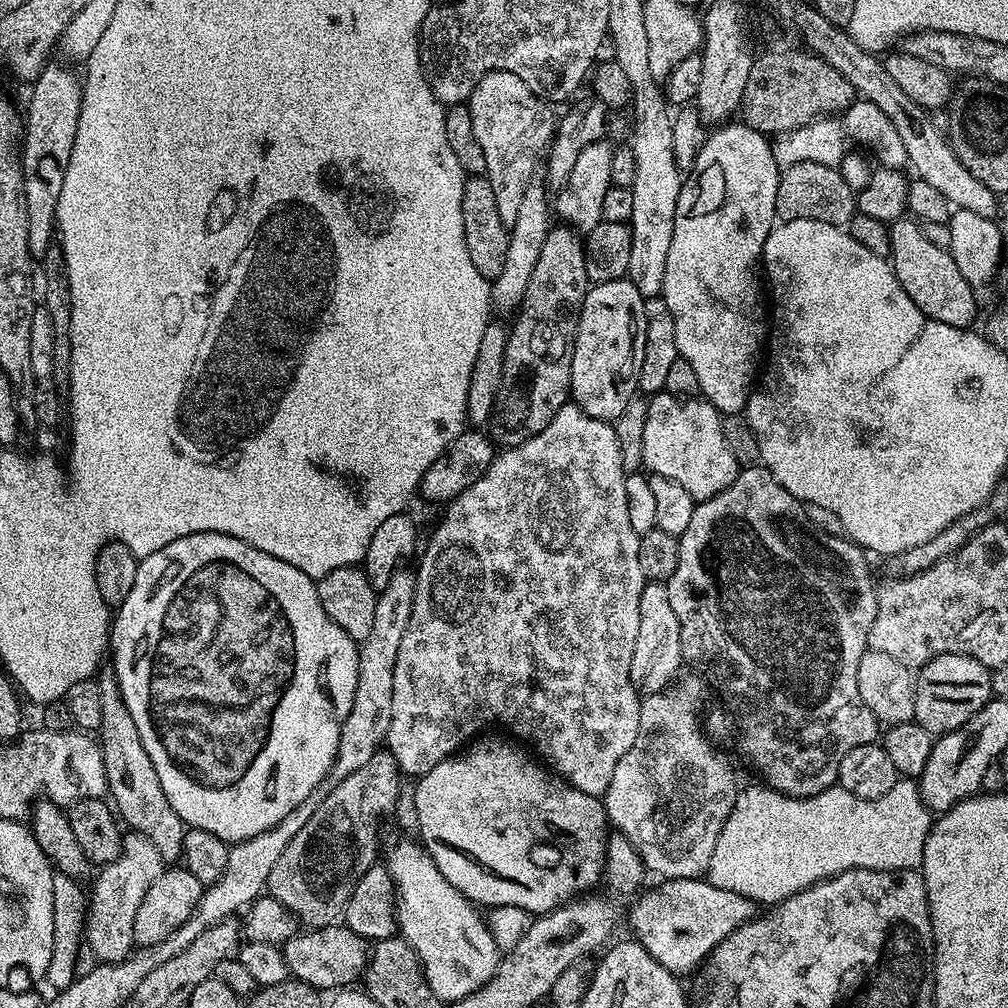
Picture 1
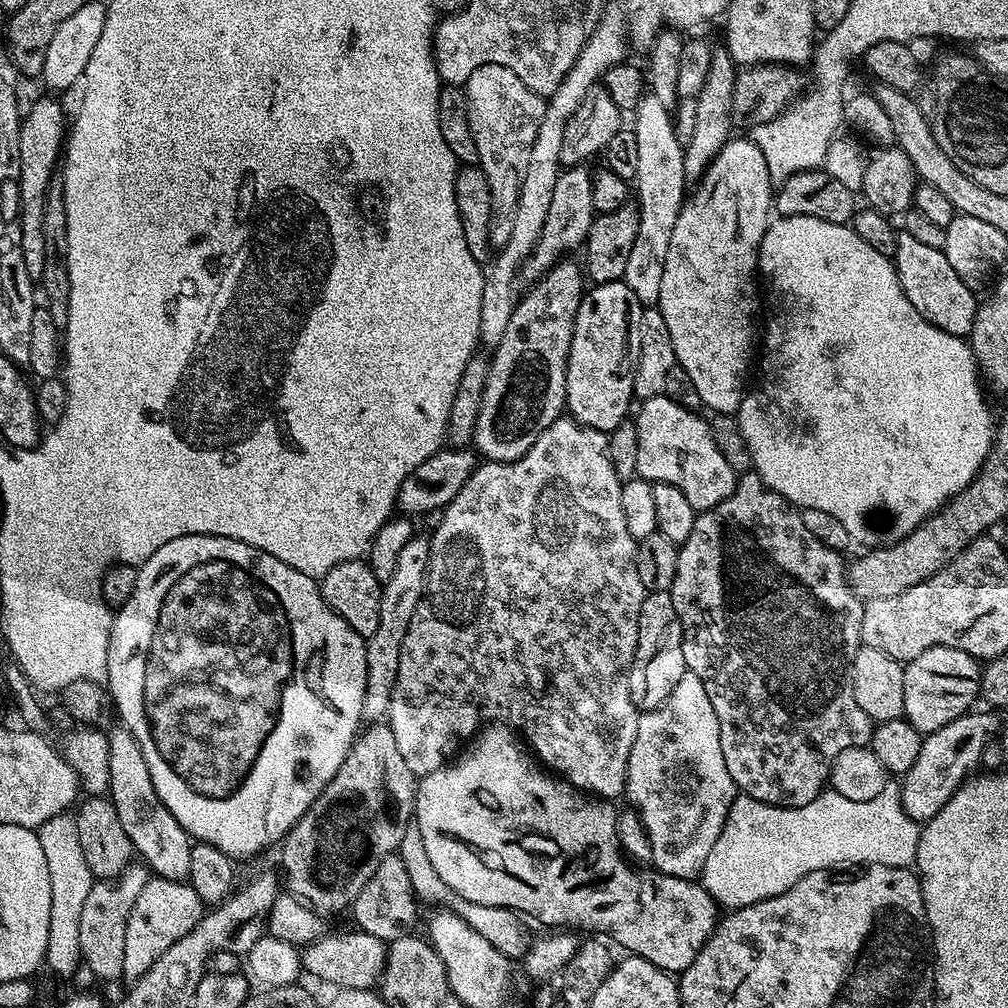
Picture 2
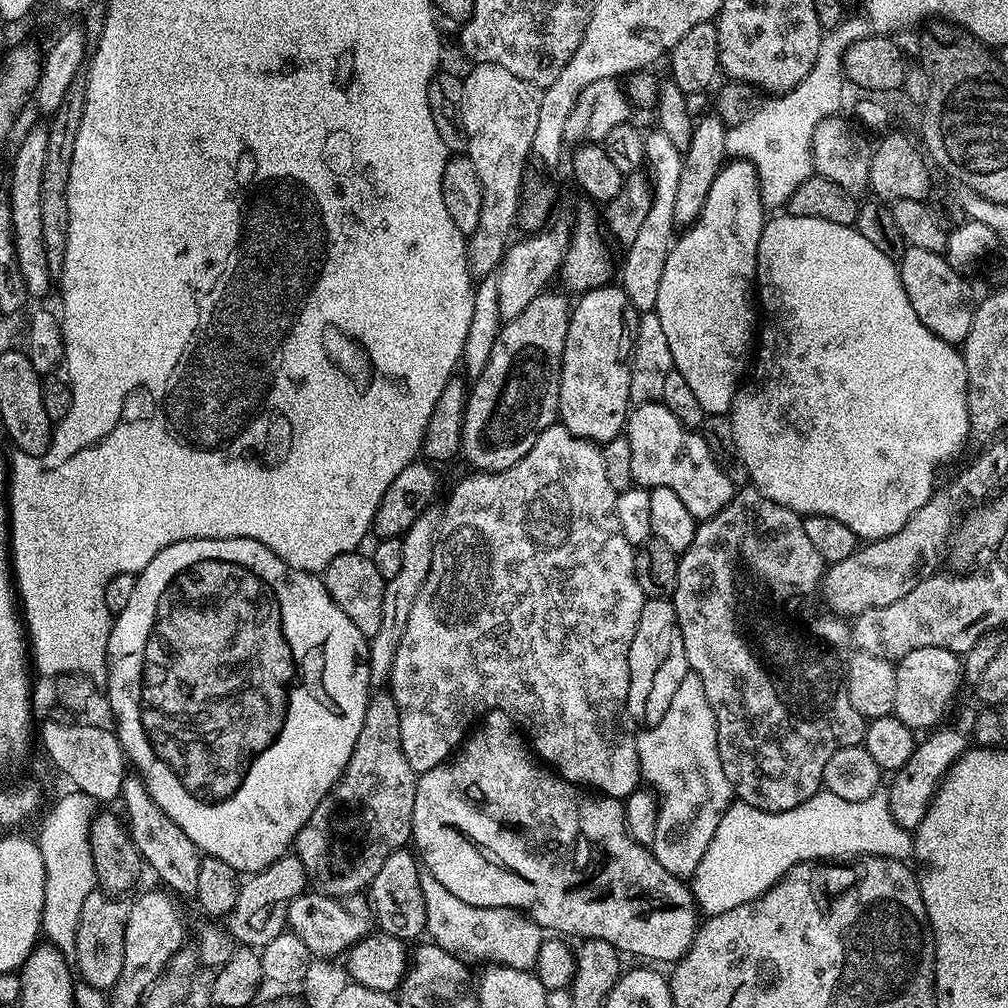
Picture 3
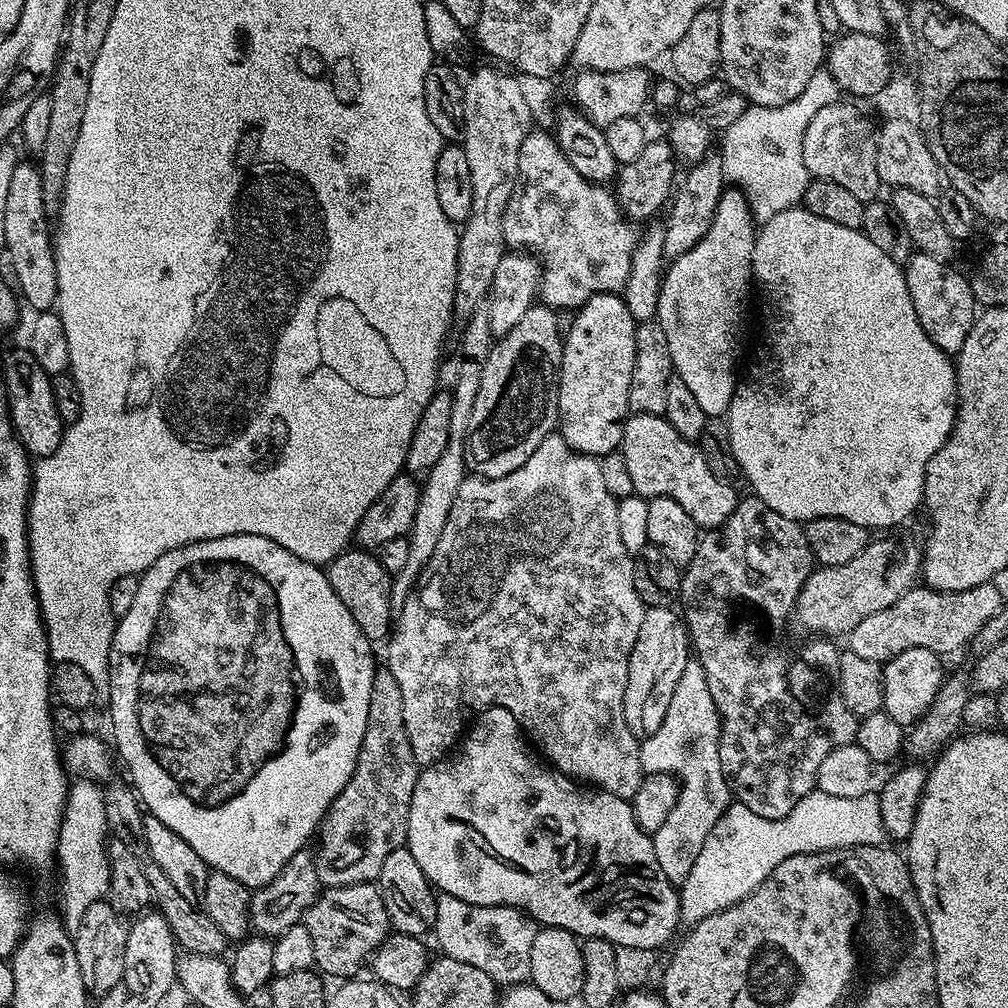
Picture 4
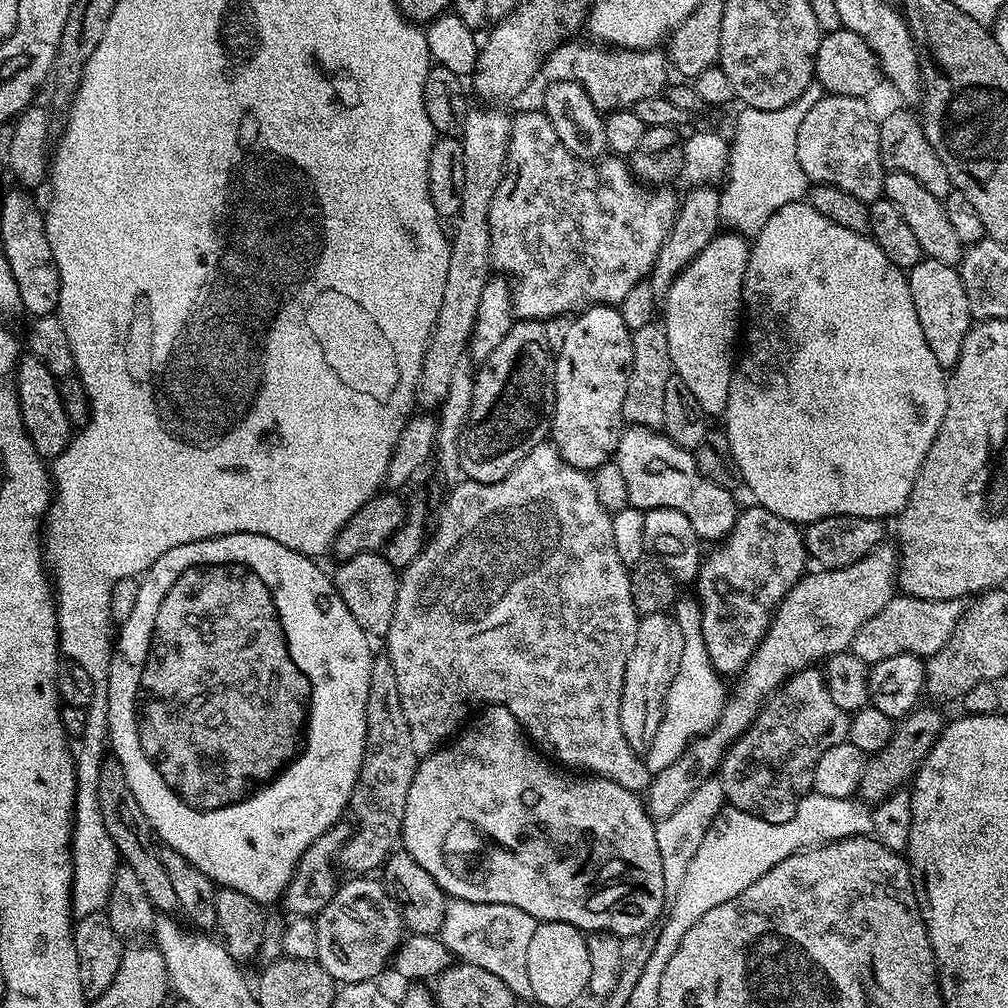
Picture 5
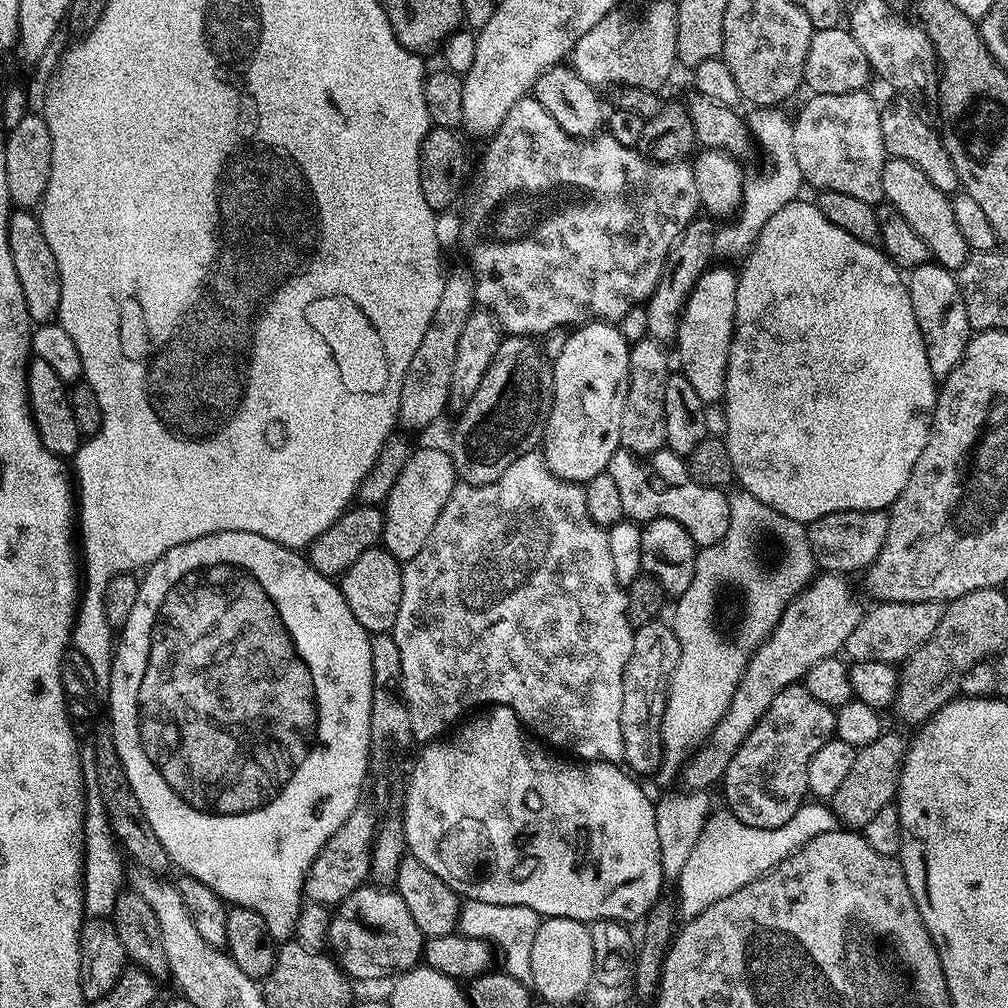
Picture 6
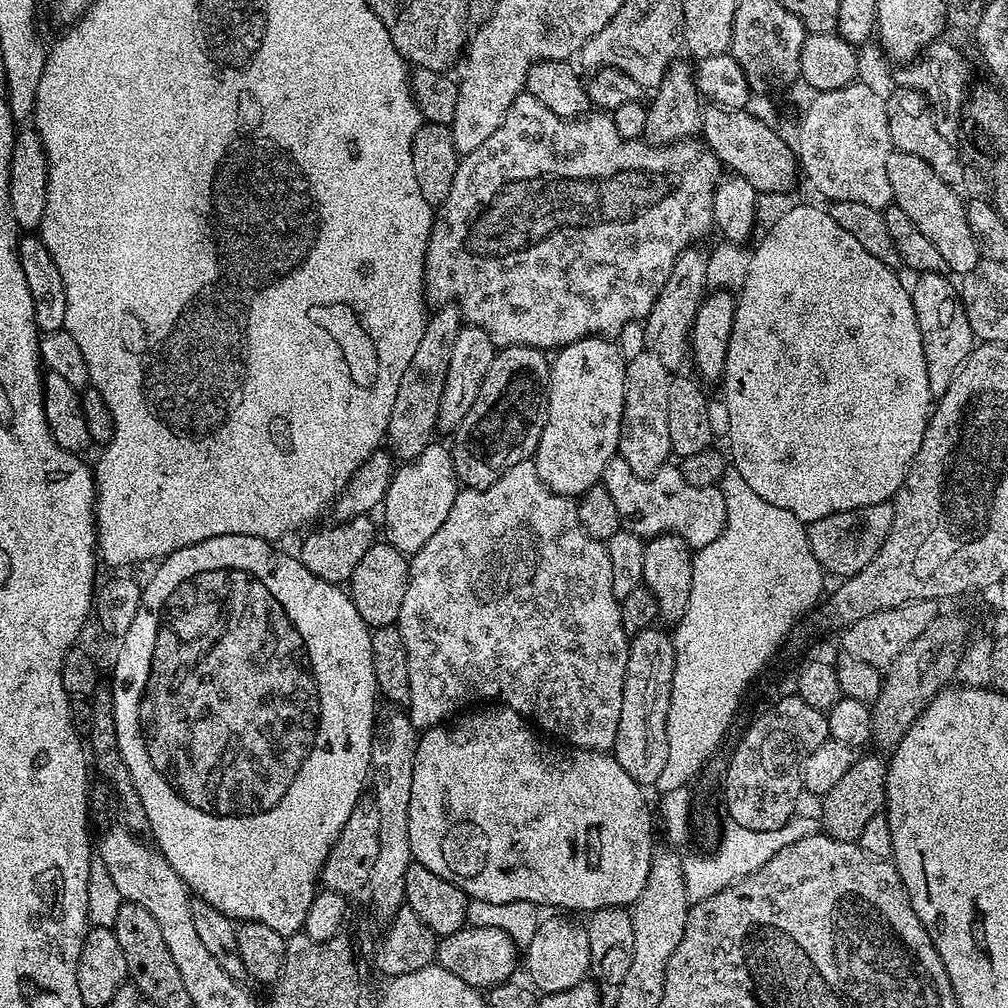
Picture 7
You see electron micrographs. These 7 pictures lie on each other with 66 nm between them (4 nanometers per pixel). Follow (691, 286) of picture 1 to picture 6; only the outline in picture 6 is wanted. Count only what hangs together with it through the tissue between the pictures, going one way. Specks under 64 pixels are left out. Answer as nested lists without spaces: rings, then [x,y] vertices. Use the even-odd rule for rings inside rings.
[[[709,267],[698,278],[694,290],[688,296],[683,310],[680,311],[680,325],[676,331],[674,347],[680,355],[679,371],[694,386],[698,398],[706,406],[719,405],[724,398],[728,355],[732,345],[732,335],[736,329],[736,282],[738,279],[731,267]]]

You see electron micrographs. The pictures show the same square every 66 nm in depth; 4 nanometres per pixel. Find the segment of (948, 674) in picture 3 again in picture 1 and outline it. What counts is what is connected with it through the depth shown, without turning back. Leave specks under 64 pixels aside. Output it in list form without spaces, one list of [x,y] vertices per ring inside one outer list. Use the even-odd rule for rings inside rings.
[[[942,654],[926,662],[915,673],[916,689],[914,690],[914,720],[922,725],[933,737],[944,735],[945,732],[958,730],[982,706],[993,699],[992,672],[973,656],[962,654]]]

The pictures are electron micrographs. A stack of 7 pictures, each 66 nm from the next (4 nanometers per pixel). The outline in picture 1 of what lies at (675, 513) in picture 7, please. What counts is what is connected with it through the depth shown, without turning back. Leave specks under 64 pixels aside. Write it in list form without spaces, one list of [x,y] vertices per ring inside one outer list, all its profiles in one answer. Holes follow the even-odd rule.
[[[669,392],[655,393],[648,400],[646,414],[646,431],[642,438],[643,467],[653,476],[670,478],[679,482],[696,501],[709,500],[714,494],[722,494],[730,482],[734,482],[738,465],[734,454],[730,454],[730,446],[726,446],[726,438],[722,434],[722,414],[713,404],[703,398],[681,398],[671,396]]]

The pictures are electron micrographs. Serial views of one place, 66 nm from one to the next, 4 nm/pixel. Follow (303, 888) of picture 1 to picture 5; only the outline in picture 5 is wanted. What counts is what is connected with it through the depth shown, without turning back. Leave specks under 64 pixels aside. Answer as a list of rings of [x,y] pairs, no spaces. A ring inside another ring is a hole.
[[[373,655],[370,666],[370,694],[366,702],[366,746],[350,805],[350,816],[352,812],[353,818],[356,819],[356,828],[354,824],[348,841],[340,848],[338,864],[343,871],[345,868],[348,874],[372,874],[375,873],[375,868],[377,871],[392,855],[404,831],[406,794],[410,794],[410,782],[414,782],[417,763],[414,742],[410,742],[410,726],[406,722],[406,714],[402,710],[398,694],[398,678],[394,674],[394,666],[390,666],[388,655]]]

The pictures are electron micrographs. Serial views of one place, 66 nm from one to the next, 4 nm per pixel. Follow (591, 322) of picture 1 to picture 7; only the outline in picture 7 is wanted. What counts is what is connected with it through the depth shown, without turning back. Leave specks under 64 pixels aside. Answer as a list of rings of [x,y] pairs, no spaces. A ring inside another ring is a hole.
[[[587,336],[567,344],[551,357],[548,417],[544,419],[534,463],[538,478],[559,496],[578,498],[590,486],[601,483],[606,462],[617,455],[624,409],[625,363],[619,343],[603,336]]]

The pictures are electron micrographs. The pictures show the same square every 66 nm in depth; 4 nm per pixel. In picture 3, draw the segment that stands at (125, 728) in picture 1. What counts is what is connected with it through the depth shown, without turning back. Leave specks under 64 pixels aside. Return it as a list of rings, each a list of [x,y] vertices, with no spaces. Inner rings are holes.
[[[125,775],[118,799],[124,803],[122,816],[131,831],[134,846],[140,851],[141,861],[147,867],[148,864],[152,867],[153,874],[165,884],[161,885],[169,893],[180,898],[183,896],[195,897],[198,890],[198,866],[202,853],[194,846],[194,842],[190,842],[190,838],[186,838],[186,834],[182,834],[182,826],[178,826],[178,822],[171,820],[158,806],[158,802],[154,802],[154,798],[150,798],[144,781],[140,779],[139,775]]]

